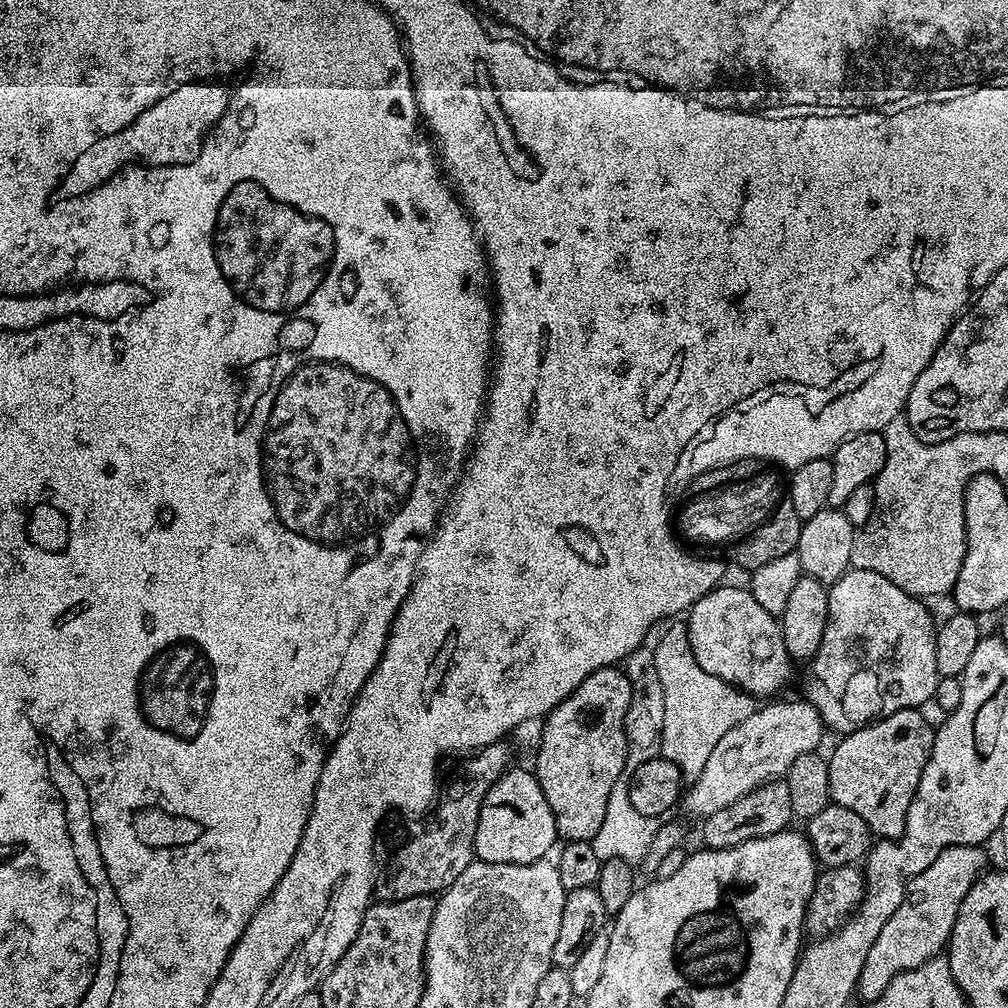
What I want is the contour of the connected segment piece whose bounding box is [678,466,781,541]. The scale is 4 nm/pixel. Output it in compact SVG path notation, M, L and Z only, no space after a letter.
M772 466L765 468L768 469L758 473L745 488L724 488L721 492L708 492L705 496L694 497L684 509L681 507L678 512L679 535L685 541L692 540L695 536L709 536L712 540L730 539L731 541L741 534L751 532L756 525L767 520L781 497L779 498L780 476L775 472L777 469Z

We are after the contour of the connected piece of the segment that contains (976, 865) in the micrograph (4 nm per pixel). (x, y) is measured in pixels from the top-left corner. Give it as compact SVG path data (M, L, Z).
M975 844L950 846L908 884L902 906L890 914L886 926L874 938L870 954L866 954L866 966L862 966L858 985L861 1001L877 1000L897 974L914 970L947 949L962 898L966 898L970 886L985 871L984 850Z

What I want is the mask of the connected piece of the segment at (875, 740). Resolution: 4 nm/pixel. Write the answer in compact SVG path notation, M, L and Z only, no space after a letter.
M907 708L875 720L857 732L847 733L832 756L827 757L831 803L854 810L866 822L873 837L899 840L906 814L915 798L922 770L930 758L936 733L923 711Z

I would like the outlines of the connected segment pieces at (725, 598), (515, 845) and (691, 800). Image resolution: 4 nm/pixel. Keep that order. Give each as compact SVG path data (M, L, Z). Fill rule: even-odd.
M721 586L710 590L688 609L686 627L698 666L753 698L775 697L779 693L776 691L792 676L794 661L786 650L779 619L762 610L747 587Z
M509 767L494 786L486 794L482 802L482 810L478 818L478 830L474 834L475 859L485 860L491 864L529 864L535 860L545 859L552 847L558 844L554 814L550 810L550 802L546 802L546 794L542 794L542 786L538 786L535 771L524 768Z
M776 698L765 703L768 704L765 708L757 707L750 714L750 718L745 718L743 722L738 722L738 726L726 730L726 735L718 741L718 746L714 746L710 758L706 758L706 766L702 766L702 774L697 780L691 781L683 793L682 809L684 808L686 815L703 818L710 814L718 814L718 810L726 810L726 806L750 794L750 790L787 776L790 766L794 766L794 762L802 758L802 754L817 751L821 747L820 739L826 735L826 729L824 719L818 714L818 710L804 698L780 699Z

